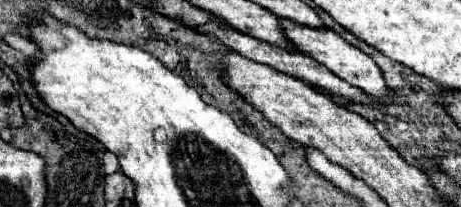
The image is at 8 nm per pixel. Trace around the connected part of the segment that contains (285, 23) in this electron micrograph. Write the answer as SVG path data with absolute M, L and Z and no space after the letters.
M280 19L282 23L282 29L286 29L286 37L290 37L290 43L294 45L294 49L298 49L300 53L306 53L310 55L314 61L318 61L320 65L328 67L332 73L336 73L338 77L342 77L346 83L362 89L364 93L372 95L374 99L394 99L394 93L390 93L386 89L386 83L384 83L384 77L378 69L378 65L374 65L372 57L368 57L366 53L362 53L360 49L354 49L354 45L342 41L342 37L326 27L308 27L308 25L300 25L300 23L294 23L294 21L288 21L288 19Z

